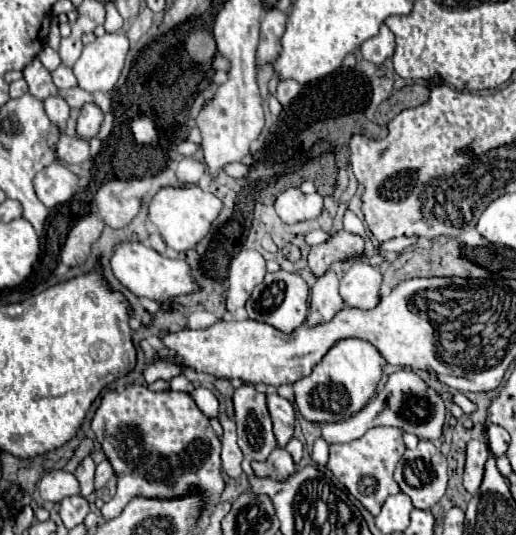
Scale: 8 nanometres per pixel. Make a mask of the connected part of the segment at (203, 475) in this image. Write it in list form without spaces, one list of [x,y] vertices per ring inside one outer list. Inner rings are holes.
[[[139,385],[125,387],[125,391],[121,393],[107,391],[101,399],[99,409],[95,411],[91,429],[95,431],[95,437],[101,443],[117,475],[117,493],[101,509],[105,519],[117,517],[133,497],[177,499],[177,497],[189,495],[191,491],[199,491],[199,495],[203,497],[203,513],[209,513],[211,501],[217,499],[221,491],[225,489],[221,457],[219,457],[221,441],[217,439],[209,419],[199,411],[199,407],[189,397],[189,393],[179,393],[179,391],[153,393],[147,387],[139,387]]]

